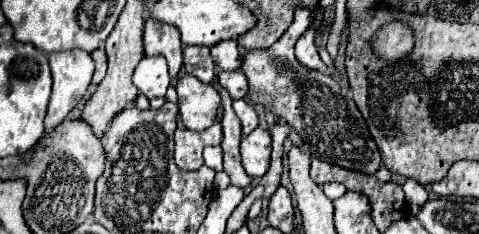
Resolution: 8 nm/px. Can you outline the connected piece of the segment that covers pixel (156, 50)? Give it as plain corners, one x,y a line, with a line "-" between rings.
146,20
144,28
144,54
164,56
170,66
170,76
178,76
182,68
182,42
180,32
170,24

